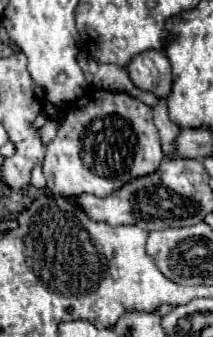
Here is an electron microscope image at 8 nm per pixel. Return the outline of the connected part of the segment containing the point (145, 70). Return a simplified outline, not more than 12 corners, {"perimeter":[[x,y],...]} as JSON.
{"perimeter":[[162,50],[136,55],[126,65],[132,83],[164,99],[172,91]]}

